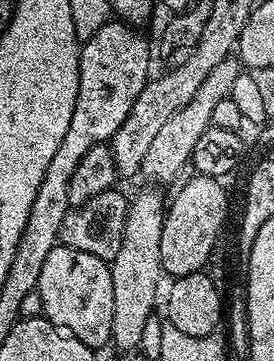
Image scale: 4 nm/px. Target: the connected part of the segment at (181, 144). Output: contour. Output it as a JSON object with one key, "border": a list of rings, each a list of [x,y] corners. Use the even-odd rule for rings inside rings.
{"border":[[[234,56],[225,58],[220,64],[216,64],[216,68],[212,68],[212,72],[208,72],[208,78],[204,80],[204,84],[200,84],[196,96],[192,96],[192,100],[188,100],[188,104],[184,104],[184,108],[180,108],[180,112],[176,112],[176,116],[172,116],[172,120],[168,120],[168,124],[164,124],[164,128],[160,128],[160,133],[153,138],[148,153],[144,155],[141,177],[151,178],[154,181],[151,183],[154,184],[170,182],[191,163],[196,140],[200,140],[200,135],[212,125],[210,121],[212,108],[216,108],[219,100],[230,97],[230,89],[239,73],[240,63]]]}

